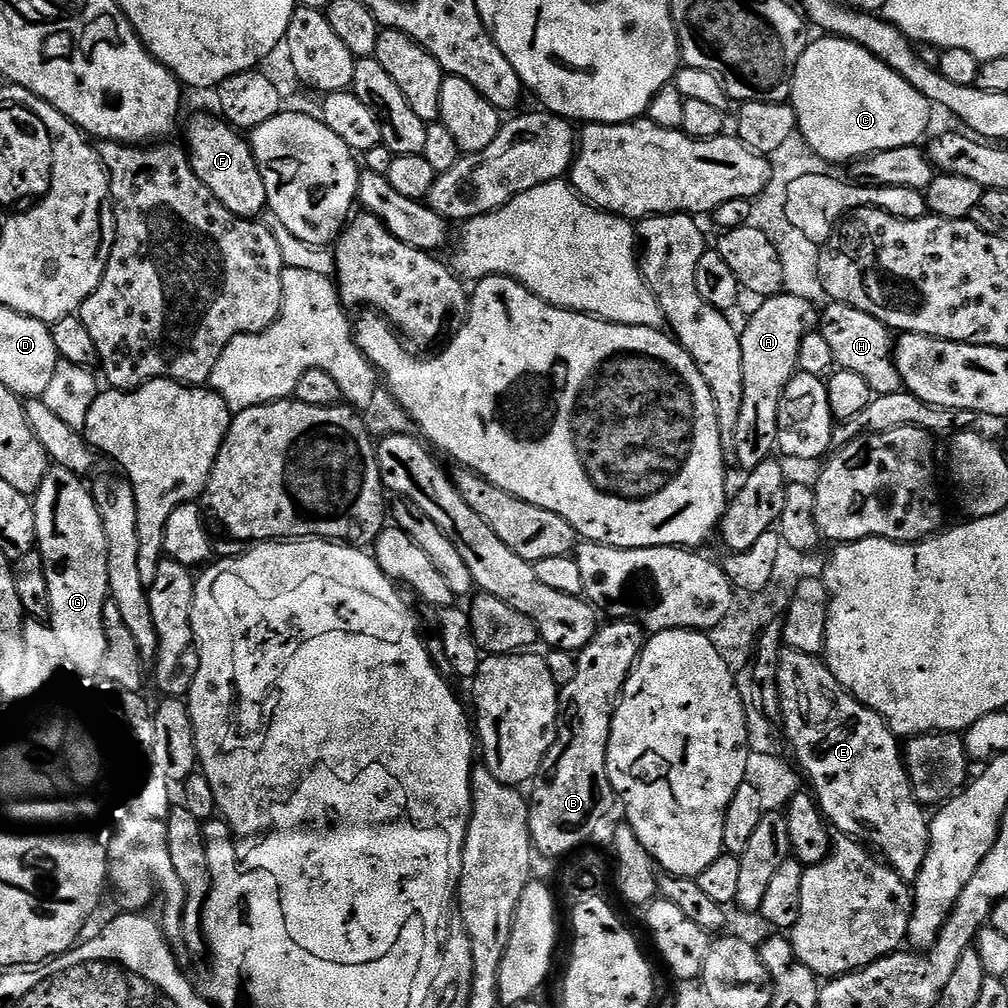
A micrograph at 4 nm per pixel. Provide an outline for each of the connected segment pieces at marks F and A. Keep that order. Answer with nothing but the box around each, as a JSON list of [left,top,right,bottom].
[[183,112,268,220],[732,294,818,470]]

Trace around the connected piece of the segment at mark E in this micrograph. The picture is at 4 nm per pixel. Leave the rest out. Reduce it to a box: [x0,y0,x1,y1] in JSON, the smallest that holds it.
[778,647,932,882]

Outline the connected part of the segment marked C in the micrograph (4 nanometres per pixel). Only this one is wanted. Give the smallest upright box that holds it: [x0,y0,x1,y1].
[790,34,934,166]

